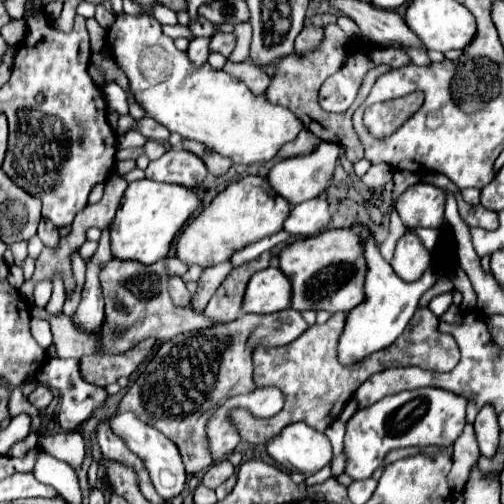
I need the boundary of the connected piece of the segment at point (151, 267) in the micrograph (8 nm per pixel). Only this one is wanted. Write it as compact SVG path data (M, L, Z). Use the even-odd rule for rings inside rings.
M168 256L156 264L140 264L138 260L110 260L100 274L102 294L106 302L102 324L102 350L106 354L120 354L134 348L140 340L152 336L170 340L178 334L208 328L214 322L190 308L176 308L166 290L166 278L172 274L186 274L188 264L180 264L176 256Z

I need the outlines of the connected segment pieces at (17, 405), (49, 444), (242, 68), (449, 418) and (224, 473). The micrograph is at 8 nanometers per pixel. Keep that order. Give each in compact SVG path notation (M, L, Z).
M8 386L8 412L12 414L12 416L16 416L16 414L20 414L20 412L26 412L26 414L30 414L32 418L34 418L34 430L40 434L42 432L42 422L40 422L40 416L38 416L38 410L24 398L24 394L22 394L22 386Z
M58 432L58 434L44 434L38 444L52 454L54 458L60 458L68 462L72 468L80 468L86 456L86 444L80 432Z
M226 62L224 68L222 68L226 74L242 80L254 94L260 94L268 88L270 84L270 76L268 74L262 74L258 68L250 66L248 62L240 62L240 64L234 64L234 62Z
M420 388L410 392L398 392L382 398L380 402L356 412L346 424L344 454L346 474L352 480L370 478L376 468L382 466L388 452L406 446L452 446L466 426L466 402L464 398L440 390Z
M220 460L220 462L214 462L206 470L206 474L202 476L202 484L208 486L208 488L216 488L216 486L220 486L232 474L234 474L234 466L228 460Z

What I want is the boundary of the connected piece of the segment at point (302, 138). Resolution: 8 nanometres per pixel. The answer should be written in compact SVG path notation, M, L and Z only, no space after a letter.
M302 130L298 134L298 138L290 144L286 144L278 156L280 158L290 158L290 156L298 156L298 154L310 154L310 152L316 150L318 144L320 144L320 138L316 138L310 130Z

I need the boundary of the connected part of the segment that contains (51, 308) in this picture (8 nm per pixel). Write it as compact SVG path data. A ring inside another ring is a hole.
M54 278L52 284L54 284L54 292L52 292L52 298L50 298L50 302L46 304L44 310L48 314L62 314L64 300L66 300L66 296L64 296L64 284L62 284L60 278Z

